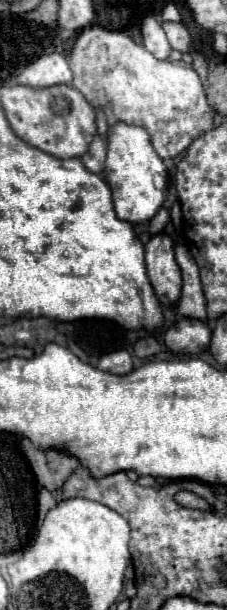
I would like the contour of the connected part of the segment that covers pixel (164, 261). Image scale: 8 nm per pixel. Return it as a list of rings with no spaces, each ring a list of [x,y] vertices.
[[[154,234],[146,244],[146,272],[162,304],[176,306],[182,292],[182,274],[174,258],[174,242],[168,234]]]

